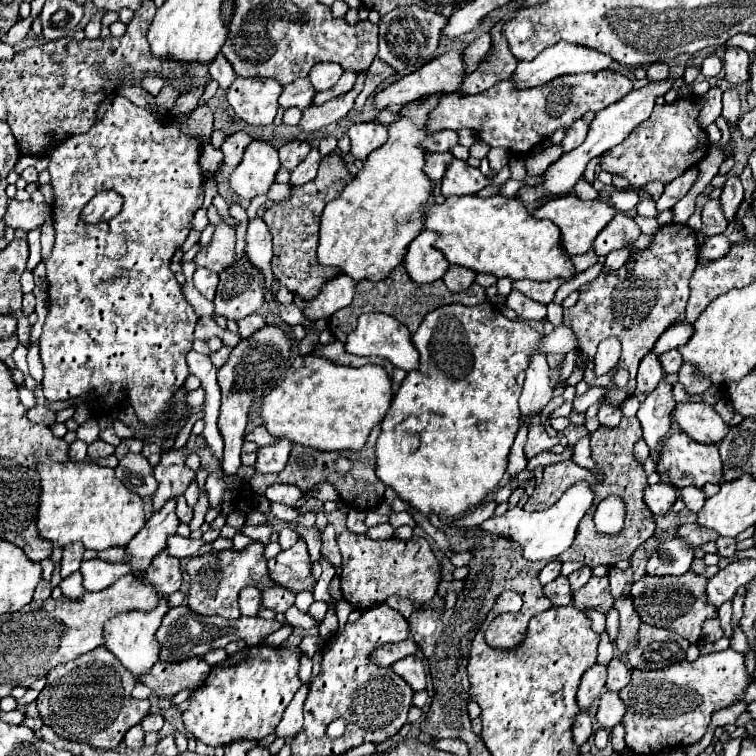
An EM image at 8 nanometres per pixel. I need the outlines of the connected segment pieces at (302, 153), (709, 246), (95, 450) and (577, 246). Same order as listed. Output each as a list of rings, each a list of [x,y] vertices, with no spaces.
[[[287,142],[287,144],[283,144],[279,148],[281,166],[285,166],[287,170],[295,170],[305,160],[309,150],[311,150],[309,142]]]
[[[717,234],[705,240],[703,246],[699,246],[699,254],[709,258],[709,260],[719,260],[721,256],[725,256],[731,248],[731,242],[727,240],[725,234]]]
[[[95,440],[93,444],[89,444],[89,452],[87,452],[87,458],[89,460],[95,460],[95,458],[105,458],[105,456],[111,456],[115,452],[115,446],[103,442],[103,440]]]
[[[565,194],[565,196],[557,196],[547,200],[545,204],[541,204],[533,216],[535,218],[547,218],[551,220],[555,226],[559,226],[561,232],[561,248],[565,250],[565,254],[573,256],[573,254],[583,254],[587,250],[591,250],[593,240],[597,238],[597,234],[605,228],[605,224],[617,214],[617,210],[609,204],[609,202],[601,202],[601,200],[579,200],[575,194]]]

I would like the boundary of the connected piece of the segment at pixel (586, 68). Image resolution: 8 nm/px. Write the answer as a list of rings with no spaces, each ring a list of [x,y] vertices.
[[[557,42],[555,46],[549,46],[545,52],[537,54],[533,60],[521,60],[513,72],[513,84],[517,90],[523,88],[535,88],[541,86],[557,76],[565,76],[565,74],[581,74],[581,72],[599,72],[605,70],[611,64],[611,56],[597,52],[593,48],[581,48],[577,44],[569,44],[569,42]]]

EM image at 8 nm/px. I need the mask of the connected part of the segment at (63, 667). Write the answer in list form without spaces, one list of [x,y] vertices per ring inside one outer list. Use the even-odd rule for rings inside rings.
[[[99,646],[93,652],[79,656],[69,664],[59,664],[49,672],[47,686],[37,698],[39,716],[65,740],[115,750],[125,732],[139,724],[151,706],[149,700],[135,700],[131,696],[133,686],[133,674],[107,648]]]

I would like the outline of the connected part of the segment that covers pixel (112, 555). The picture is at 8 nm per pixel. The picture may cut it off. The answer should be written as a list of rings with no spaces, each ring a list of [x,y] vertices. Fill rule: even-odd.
[[[115,546],[98,552],[98,558],[108,562],[122,562],[127,561],[125,548]]]

